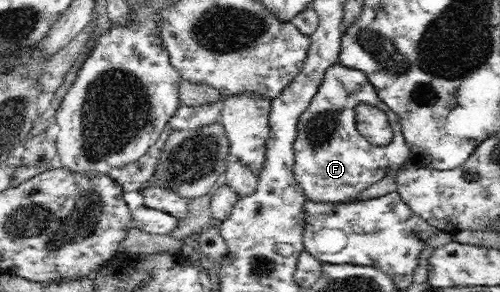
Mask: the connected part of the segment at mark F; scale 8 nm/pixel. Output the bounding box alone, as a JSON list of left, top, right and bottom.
[293,62,410,203]

